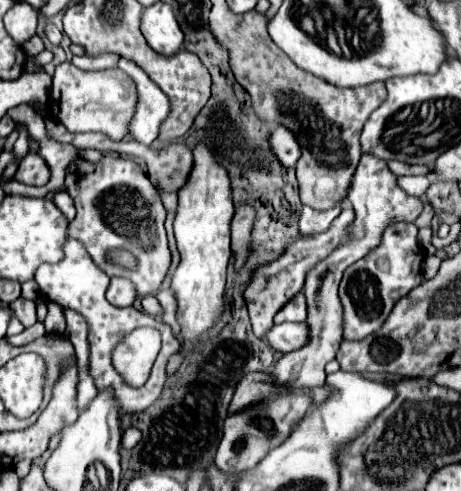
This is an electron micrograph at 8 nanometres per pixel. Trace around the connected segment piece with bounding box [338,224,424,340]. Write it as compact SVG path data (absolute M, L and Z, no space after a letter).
M392 224L384 230L384 240L368 252L362 260L354 262L340 282L340 302L344 306L344 338L362 340L384 324L392 312L396 300L406 296L412 288L422 284L424 276L420 272L422 250L416 240L418 228L414 224Z

